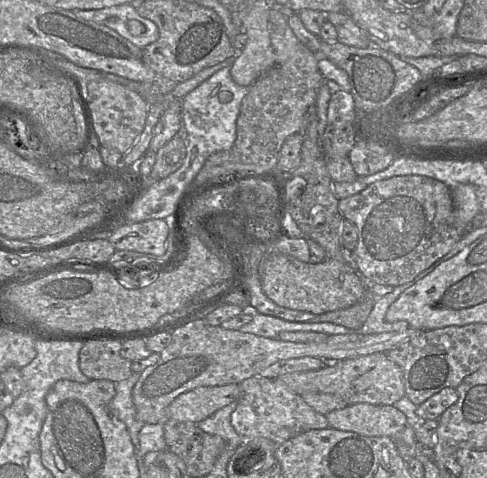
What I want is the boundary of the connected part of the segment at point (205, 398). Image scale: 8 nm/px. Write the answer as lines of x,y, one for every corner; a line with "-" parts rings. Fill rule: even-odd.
239,384
200,386
177,396
167,407
167,418
198,423
241,395

